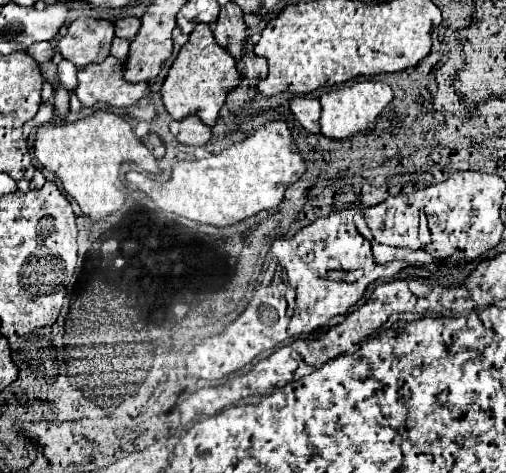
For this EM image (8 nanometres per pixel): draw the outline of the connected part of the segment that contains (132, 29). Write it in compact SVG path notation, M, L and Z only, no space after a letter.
M123 18L123 20L117 20L115 22L115 36L117 38L125 38L125 40L133 40L135 36L137 36L137 32L139 32L139 26L141 26L141 22L137 20L137 18Z

